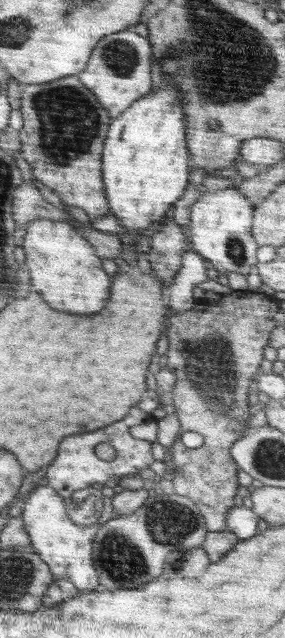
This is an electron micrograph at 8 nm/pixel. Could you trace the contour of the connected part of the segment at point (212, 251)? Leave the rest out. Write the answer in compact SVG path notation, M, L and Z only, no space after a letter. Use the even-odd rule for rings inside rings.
M236 185L217 191L206 192L191 206L188 232L193 250L212 263L220 274L234 273L248 276L250 268L256 264L258 242L252 236L254 206L247 201Z

